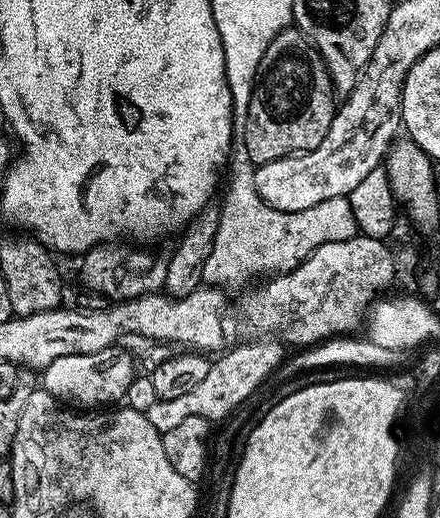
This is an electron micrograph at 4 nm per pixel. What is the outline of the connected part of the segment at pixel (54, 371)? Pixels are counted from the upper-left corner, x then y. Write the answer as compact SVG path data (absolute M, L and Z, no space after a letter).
M111 347L88 355L68 355L64 359L56 359L56 363L48 363L48 367L41 370L40 385L59 402L90 411L95 407L110 407L121 402L128 391L128 383L132 383L135 375L135 358L125 348Z

